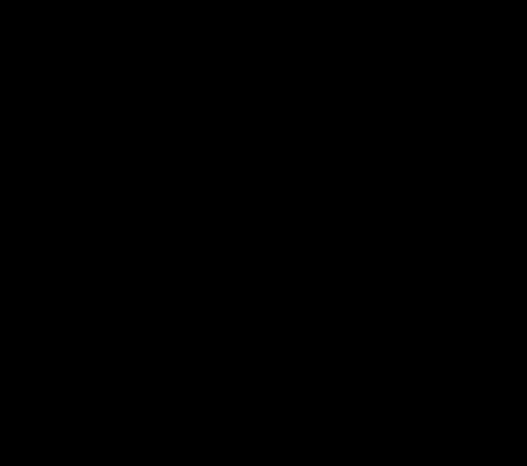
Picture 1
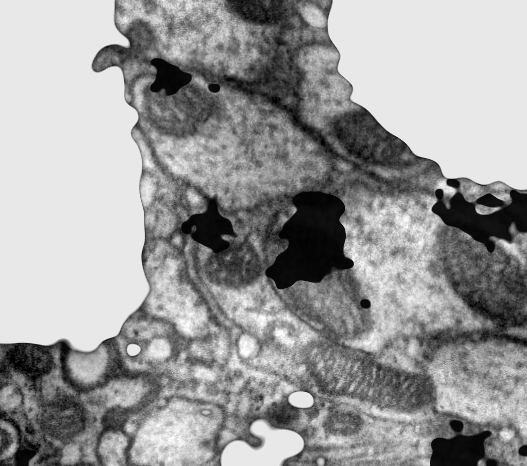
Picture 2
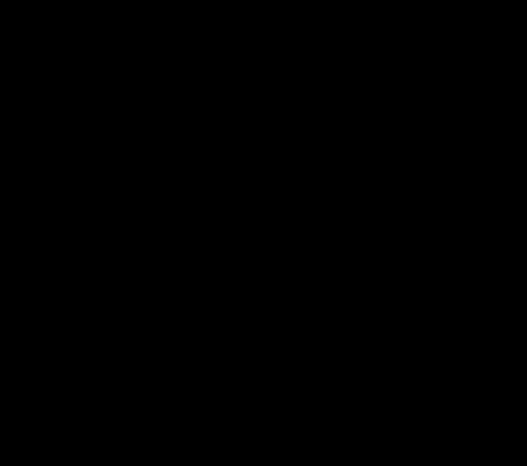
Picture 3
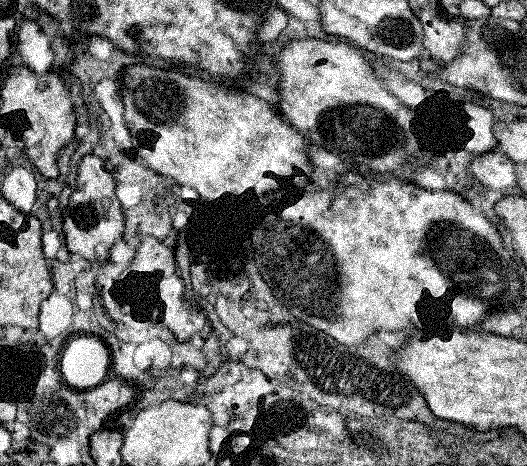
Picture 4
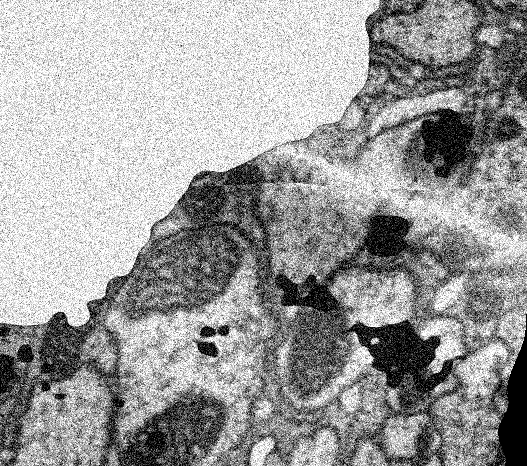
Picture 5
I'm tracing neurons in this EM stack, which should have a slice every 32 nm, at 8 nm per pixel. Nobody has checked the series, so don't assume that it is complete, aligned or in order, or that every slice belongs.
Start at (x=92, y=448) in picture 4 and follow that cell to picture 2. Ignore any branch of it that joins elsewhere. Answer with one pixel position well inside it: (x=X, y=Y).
(x=112, y=448)

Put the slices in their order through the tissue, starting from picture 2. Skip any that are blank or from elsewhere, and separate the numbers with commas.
2, 5, 4

